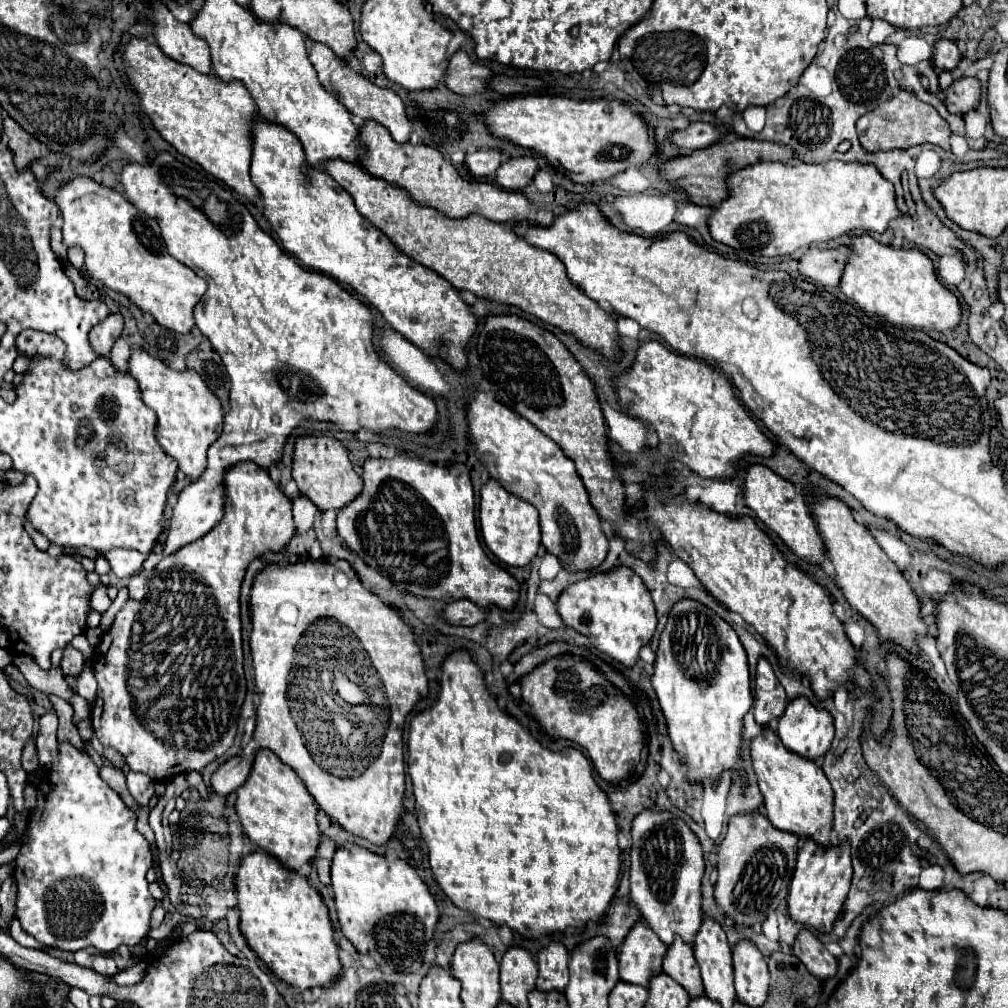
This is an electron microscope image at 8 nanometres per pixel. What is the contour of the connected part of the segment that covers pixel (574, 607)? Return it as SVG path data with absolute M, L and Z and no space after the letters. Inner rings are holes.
M618 567L604 575L590 575L588 579L570 585L558 597L556 607L566 627L586 635L596 649L610 655L624 667L634 667L640 649L650 643L658 623L650 593L646 591L642 579L626 567Z

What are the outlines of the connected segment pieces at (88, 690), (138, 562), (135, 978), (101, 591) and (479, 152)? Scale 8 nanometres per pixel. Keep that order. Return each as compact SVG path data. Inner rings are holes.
M90 661L84 663L84 669L82 669L82 673L80 673L80 679L70 679L68 685L74 687L76 693L78 693L80 697L84 697L90 705L94 703L94 699L96 699L96 679L94 679Z
M110 549L104 553L104 557L110 563L114 575L122 577L122 579L138 573L146 559L146 555L142 555L138 551L130 551L130 549Z
M145 961L138 962L135 966L128 968L120 973L110 977L120 986L130 986L139 983L146 974L146 967L149 966Z
M98 585L96 587L96 591L92 593L92 599L90 599L90 607L94 609L94 611L98 611L98 613L104 613L108 607L110 607L110 597L108 597L108 593L106 593L106 589L108 587L104 587L104 585Z
M476 149L474 153L466 153L464 165L474 177L494 177L500 167L500 153L496 149Z

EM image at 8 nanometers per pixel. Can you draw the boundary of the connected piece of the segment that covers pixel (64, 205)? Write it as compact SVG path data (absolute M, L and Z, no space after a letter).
M76 177L66 183L56 193L56 203L62 209L64 243L84 249L84 265L92 279L126 295L140 311L150 313L158 325L180 335L192 333L194 307L206 293L208 283L166 251L154 219L136 211L122 193L98 185L88 177Z

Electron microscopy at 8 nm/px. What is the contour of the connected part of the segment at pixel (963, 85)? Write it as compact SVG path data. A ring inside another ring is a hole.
M962 77L956 79L948 89L944 97L944 105L954 115L964 115L970 109L976 109L980 99L980 83L976 77Z

